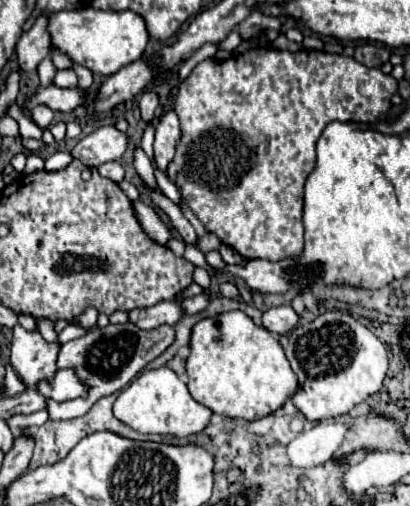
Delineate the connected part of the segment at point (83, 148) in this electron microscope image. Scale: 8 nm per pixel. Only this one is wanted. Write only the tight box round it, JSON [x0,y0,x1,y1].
[71,125,129,167]

